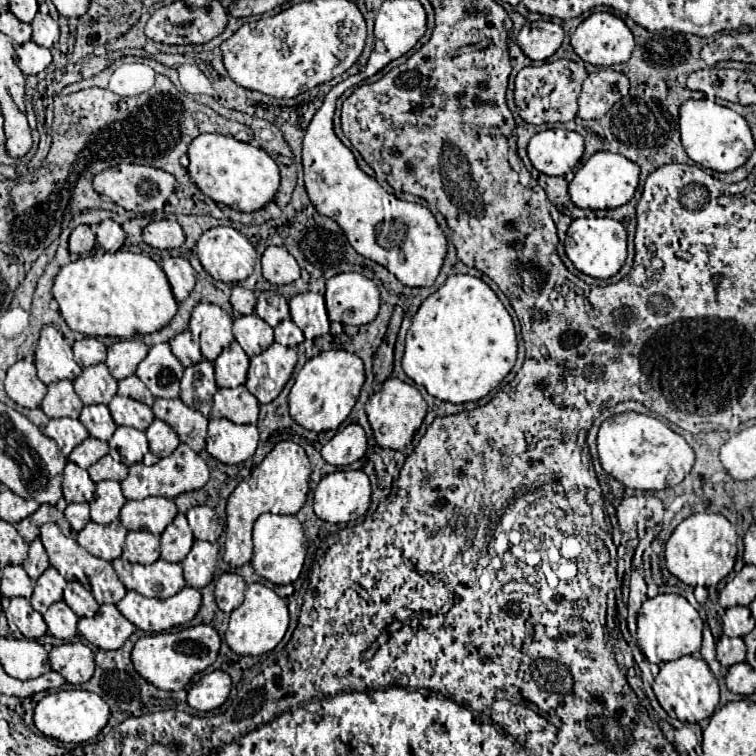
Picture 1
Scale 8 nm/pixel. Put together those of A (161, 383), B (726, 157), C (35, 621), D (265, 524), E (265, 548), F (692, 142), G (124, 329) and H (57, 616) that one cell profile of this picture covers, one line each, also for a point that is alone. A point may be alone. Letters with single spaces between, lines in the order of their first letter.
A
B F
C
D E
G
H

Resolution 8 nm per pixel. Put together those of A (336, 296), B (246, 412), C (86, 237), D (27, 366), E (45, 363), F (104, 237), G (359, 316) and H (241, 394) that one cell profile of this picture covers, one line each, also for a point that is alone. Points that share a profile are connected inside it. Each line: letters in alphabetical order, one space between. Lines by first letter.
A G
B H
C
D
E
F

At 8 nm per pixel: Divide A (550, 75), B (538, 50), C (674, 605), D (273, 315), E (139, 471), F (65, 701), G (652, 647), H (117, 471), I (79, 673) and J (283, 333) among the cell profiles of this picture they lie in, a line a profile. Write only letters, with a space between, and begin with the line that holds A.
A
B
C G
D
E
F
H
I
J

